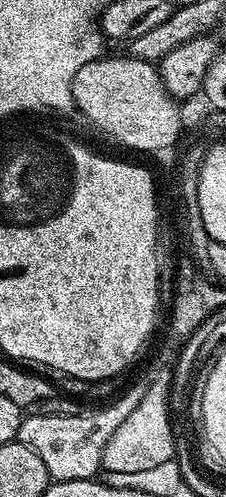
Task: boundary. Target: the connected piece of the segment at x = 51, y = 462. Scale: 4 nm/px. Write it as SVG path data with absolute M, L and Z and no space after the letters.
M125 390L119 397L113 398L107 405L96 405L76 416L34 416L25 414L20 420L16 439L26 445L46 465L48 478L52 481L74 481L75 479L94 479L101 474L102 453L106 441L114 437L114 432L134 409L138 409L141 392Z

